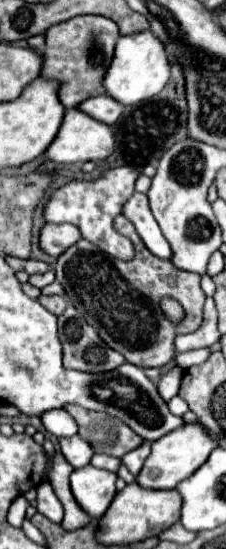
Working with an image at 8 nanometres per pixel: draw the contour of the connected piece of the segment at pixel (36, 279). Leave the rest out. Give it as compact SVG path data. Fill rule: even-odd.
M49 268L45 274L35 274L35 276L31 276L31 278L29 278L29 284L31 284L31 286L37 286L37 288L43 288L43 286L51 284L53 280L55 280L55 270Z

